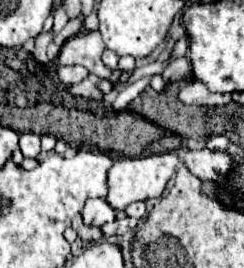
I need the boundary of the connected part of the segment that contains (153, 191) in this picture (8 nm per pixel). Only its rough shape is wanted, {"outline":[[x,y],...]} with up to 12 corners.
{"outline":[[178,155],[122,157],[108,171],[106,203],[124,211],[160,197]]}

